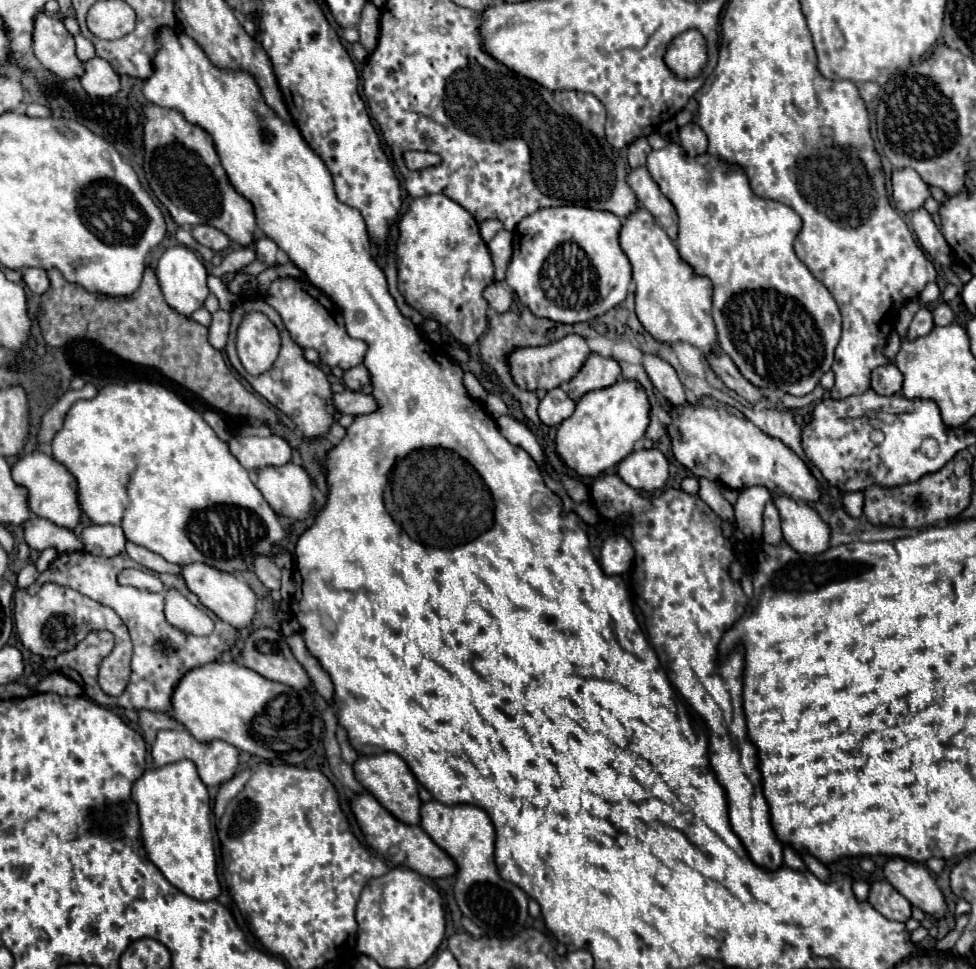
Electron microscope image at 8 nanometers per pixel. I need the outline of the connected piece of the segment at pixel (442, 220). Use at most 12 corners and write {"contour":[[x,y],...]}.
{"contour":[[444,194],[400,218],[398,290],[464,344],[494,280],[478,222]]}

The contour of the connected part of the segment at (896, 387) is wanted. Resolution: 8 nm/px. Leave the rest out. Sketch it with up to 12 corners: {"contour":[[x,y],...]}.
{"contour":[[894,364],[872,370],[872,388],[900,394],[902,374]]}

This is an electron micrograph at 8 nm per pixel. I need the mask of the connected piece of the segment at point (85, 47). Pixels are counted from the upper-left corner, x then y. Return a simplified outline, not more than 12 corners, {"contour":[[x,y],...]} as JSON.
{"contour":[[76,34],[76,56],[88,62],[96,56],[94,44]]}

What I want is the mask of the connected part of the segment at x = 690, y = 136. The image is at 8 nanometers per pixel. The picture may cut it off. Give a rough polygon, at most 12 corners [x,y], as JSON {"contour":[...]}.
{"contour":[[690,122],[680,128],[680,146],[688,156],[706,152],[706,134]]}

